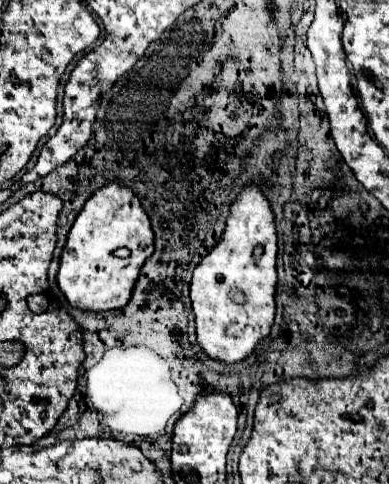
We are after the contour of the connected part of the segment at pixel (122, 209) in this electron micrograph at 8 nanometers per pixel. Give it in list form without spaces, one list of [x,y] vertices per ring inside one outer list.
[[[105,183],[91,195],[69,231],[57,275],[59,287],[77,309],[121,309],[127,305],[139,271],[153,249],[151,221],[139,203],[139,195],[123,183]]]

